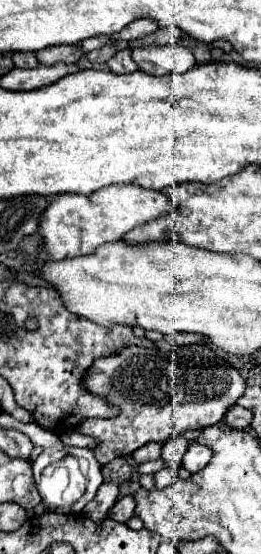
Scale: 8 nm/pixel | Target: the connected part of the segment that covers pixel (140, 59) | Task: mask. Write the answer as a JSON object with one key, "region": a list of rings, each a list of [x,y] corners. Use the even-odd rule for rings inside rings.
{"region":[[[114,41],[112,45],[117,49],[128,49],[138,68],[146,74],[162,76],[162,74],[182,74],[196,66],[196,60],[188,48],[182,44],[168,44],[168,46],[146,46],[146,48],[130,48],[126,41]]]}

